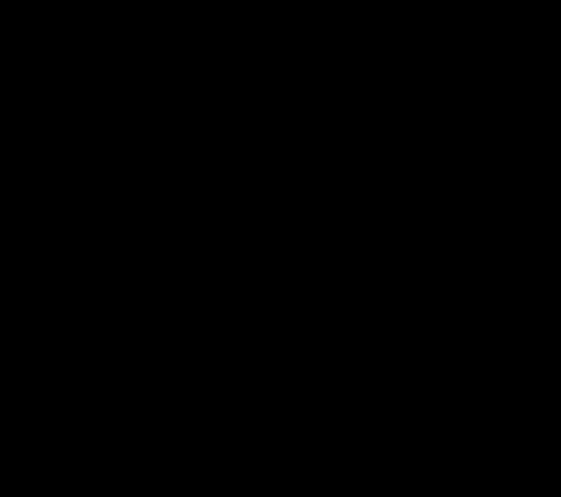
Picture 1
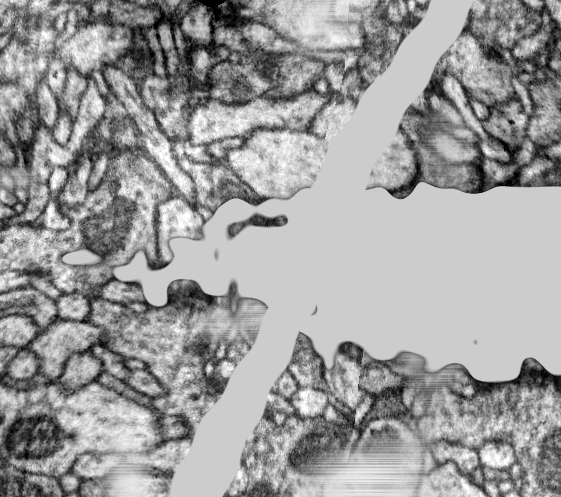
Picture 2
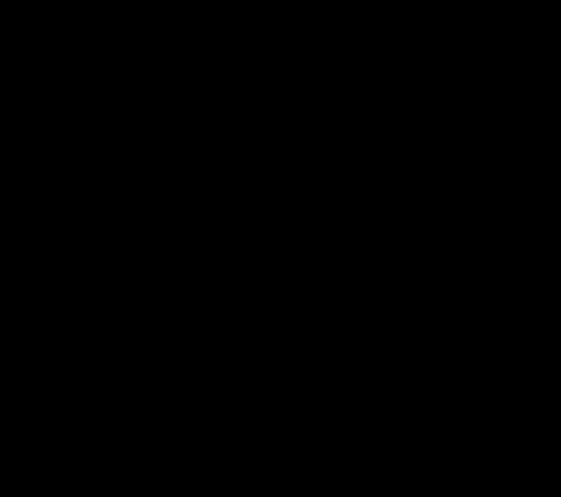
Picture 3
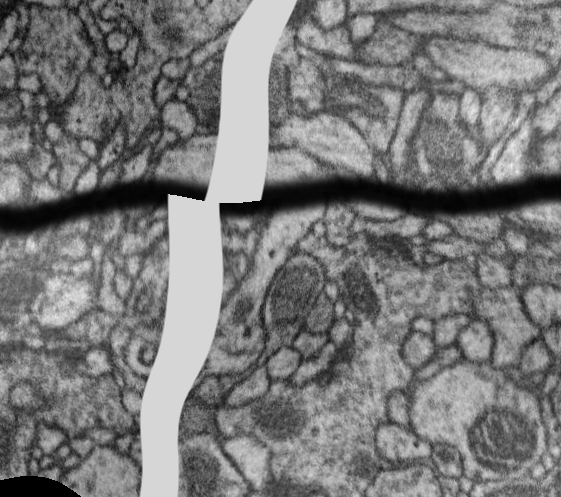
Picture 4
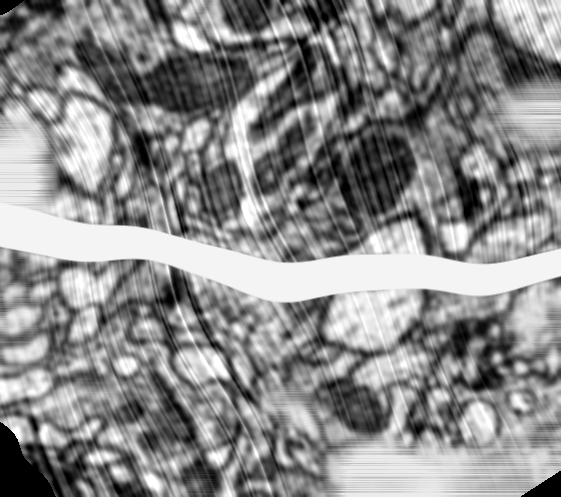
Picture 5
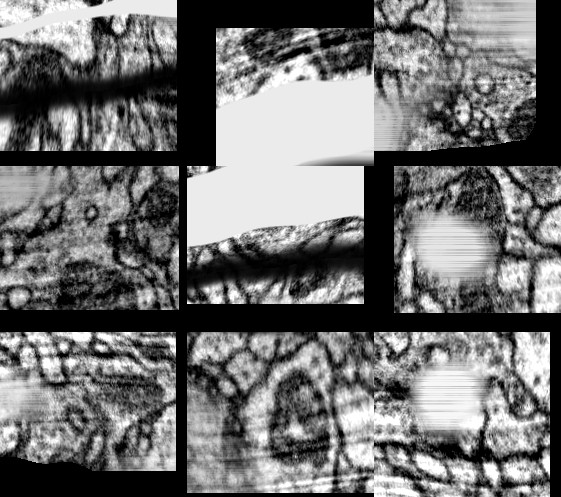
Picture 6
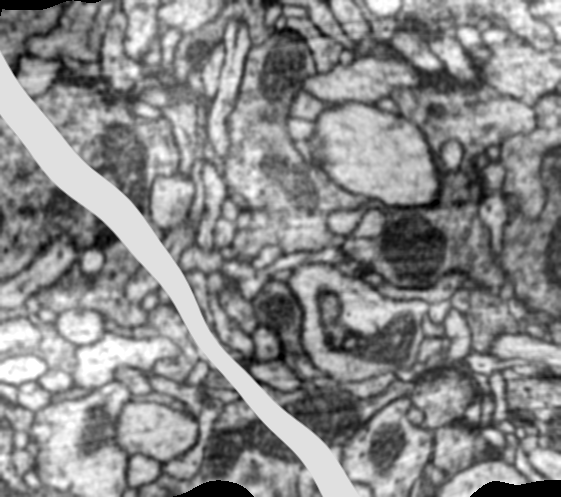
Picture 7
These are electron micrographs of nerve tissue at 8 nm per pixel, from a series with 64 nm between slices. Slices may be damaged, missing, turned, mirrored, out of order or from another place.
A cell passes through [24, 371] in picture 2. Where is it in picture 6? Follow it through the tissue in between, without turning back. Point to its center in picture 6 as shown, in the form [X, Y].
[265, 343]

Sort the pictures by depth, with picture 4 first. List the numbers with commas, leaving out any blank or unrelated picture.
4, 2, 5, 7, 6

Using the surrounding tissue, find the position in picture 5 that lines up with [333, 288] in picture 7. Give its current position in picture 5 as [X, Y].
[272, 182]

